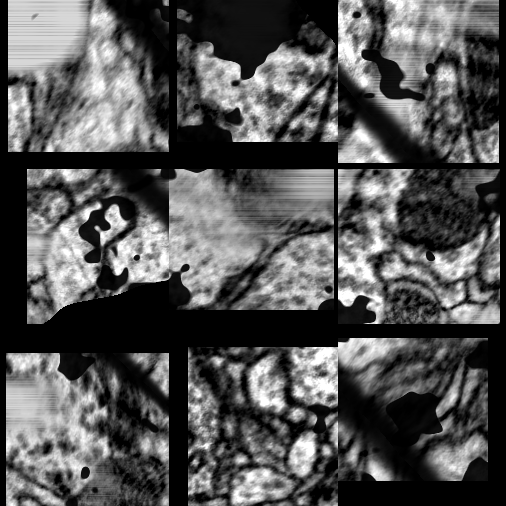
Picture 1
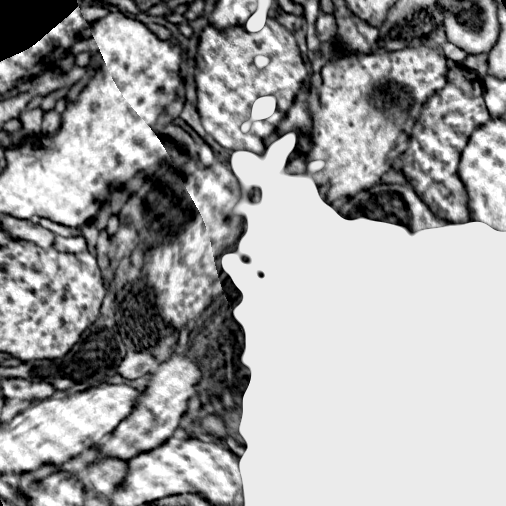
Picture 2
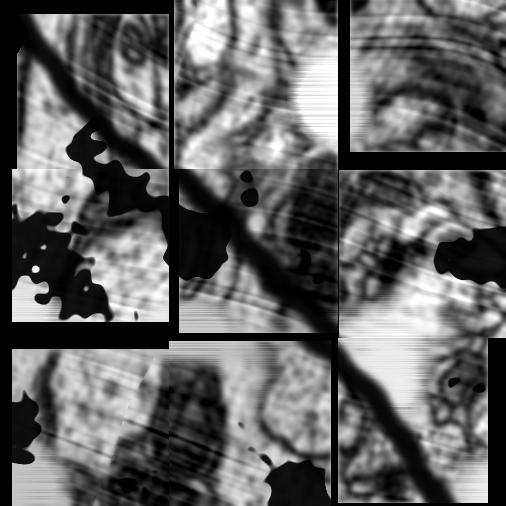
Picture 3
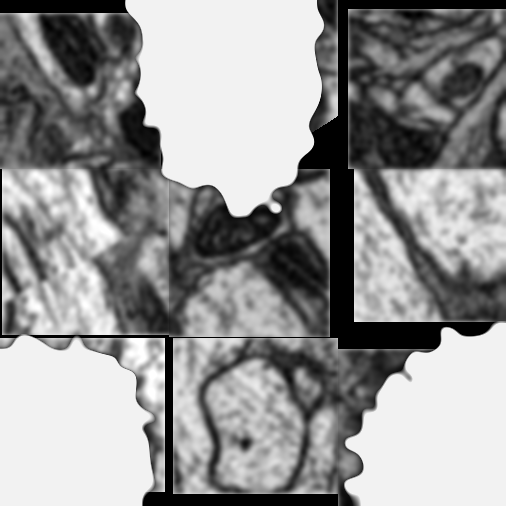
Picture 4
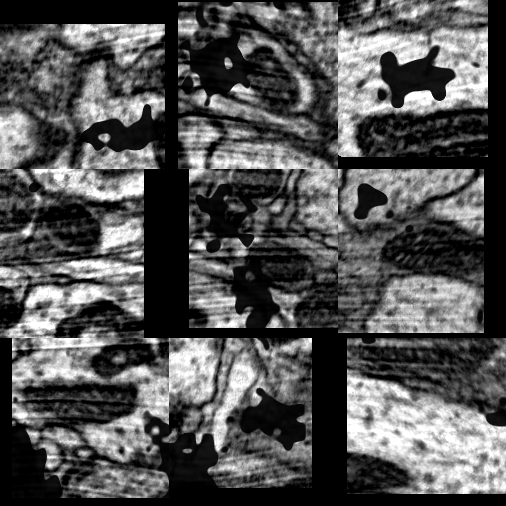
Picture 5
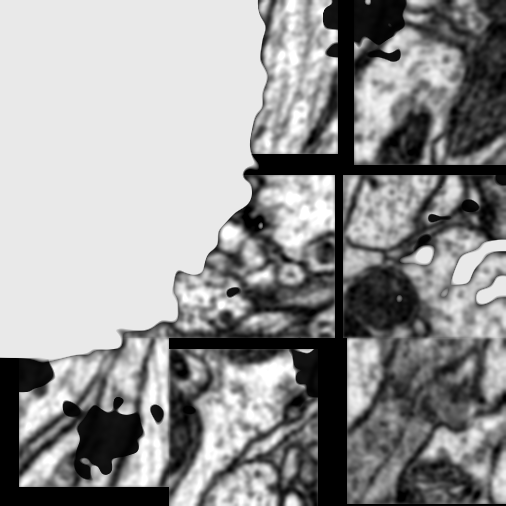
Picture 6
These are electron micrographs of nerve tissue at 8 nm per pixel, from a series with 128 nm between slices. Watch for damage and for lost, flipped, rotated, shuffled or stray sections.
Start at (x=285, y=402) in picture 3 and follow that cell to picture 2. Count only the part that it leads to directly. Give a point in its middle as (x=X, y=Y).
(x=246, y=78)

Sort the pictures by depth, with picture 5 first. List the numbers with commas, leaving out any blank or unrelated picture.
5, 4, 3, 6, 1, 2

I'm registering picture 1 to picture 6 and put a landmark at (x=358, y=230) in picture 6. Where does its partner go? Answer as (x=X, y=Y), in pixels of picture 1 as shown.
(x=21, y=99)

